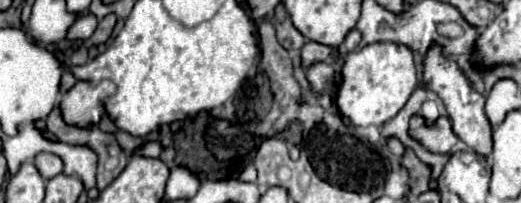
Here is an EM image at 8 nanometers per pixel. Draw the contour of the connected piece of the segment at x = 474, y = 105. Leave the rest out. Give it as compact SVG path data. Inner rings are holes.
M432 44L424 54L422 82L428 90L436 92L436 96L444 102L446 112L452 118L452 128L456 130L456 136L464 140L472 152L480 156L488 156L492 152L492 126L484 114L486 98L470 84L470 80L460 70L460 66L452 58L448 58L438 44Z

